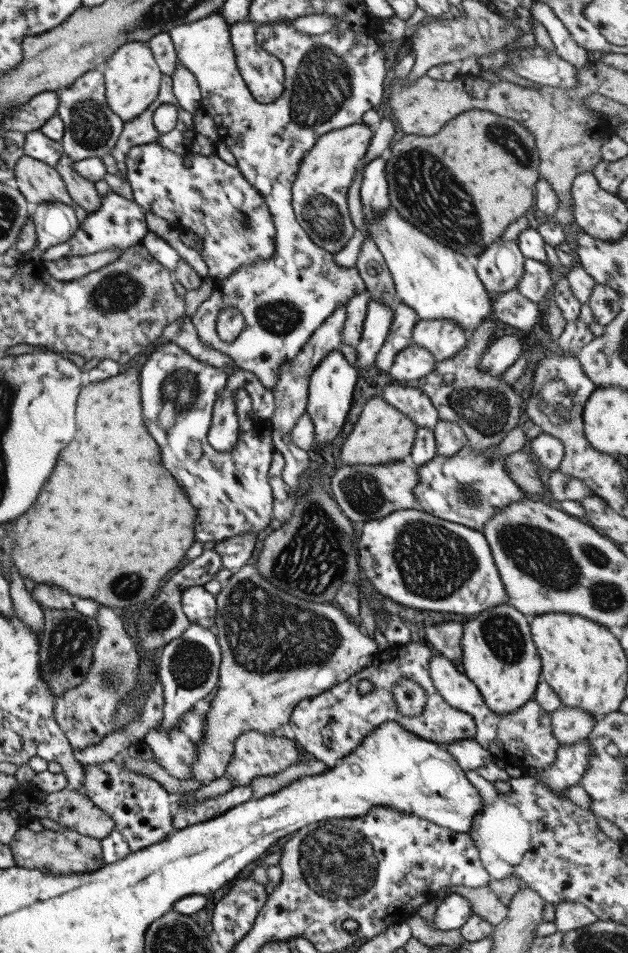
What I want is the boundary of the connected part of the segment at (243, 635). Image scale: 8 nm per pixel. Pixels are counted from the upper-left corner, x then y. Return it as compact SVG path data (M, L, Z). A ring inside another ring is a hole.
M253 561L231 572L222 584L221 591L215 595L215 602L215 624L212 629L217 635L220 650L218 682L214 700L206 712L204 742L198 747L191 778L201 781L202 785L224 776L237 736L248 731L279 735L280 727L289 721L295 705L352 677L370 665L377 653L375 641L361 634L357 623L350 620L338 607L303 602L300 598L273 587L261 577ZM279 634L285 634L289 640L279 640ZM329 640L335 642L333 648L325 648L325 642Z

